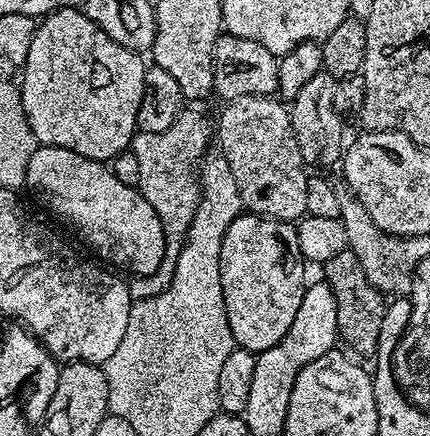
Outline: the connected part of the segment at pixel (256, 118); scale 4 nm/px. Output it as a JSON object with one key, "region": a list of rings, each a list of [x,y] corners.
{"region":[[[265,95],[226,101],[215,120],[215,142],[221,145],[224,169],[235,180],[242,207],[263,218],[292,223],[305,214],[309,174],[291,128],[288,107],[277,100]]]}

